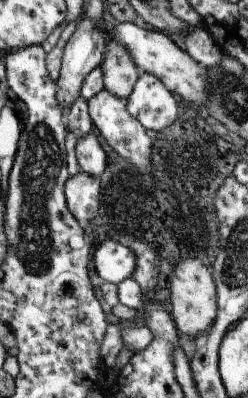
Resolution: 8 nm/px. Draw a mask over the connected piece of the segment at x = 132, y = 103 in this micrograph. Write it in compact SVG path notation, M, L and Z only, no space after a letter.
M139 72L130 97L128 112L138 119L145 130L160 131L178 121L178 103L160 79L150 73Z

